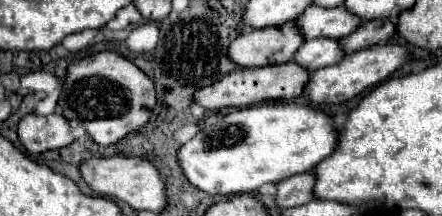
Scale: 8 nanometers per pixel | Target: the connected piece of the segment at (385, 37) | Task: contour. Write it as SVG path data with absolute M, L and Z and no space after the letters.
M380 18L380 20L370 20L366 24L362 24L356 32L352 32L350 36L342 38L340 44L344 46L346 52L354 52L354 50L362 50L374 44L382 44L388 42L396 32L396 24L390 18Z

